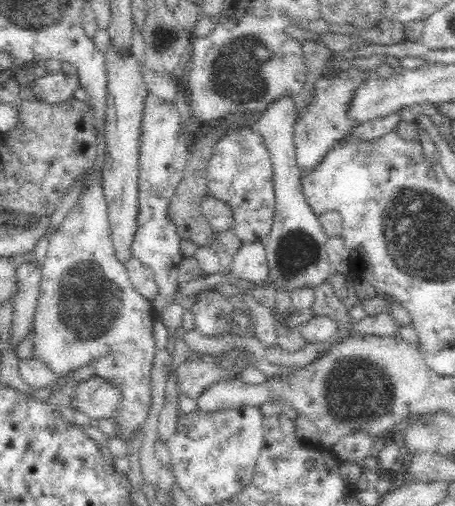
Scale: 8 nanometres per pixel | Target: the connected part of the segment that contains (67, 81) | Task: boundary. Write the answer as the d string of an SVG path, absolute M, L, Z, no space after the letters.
M49 70L47 75L37 78L31 83L35 93L48 103L59 103L73 98L73 93L81 87L80 73Z

